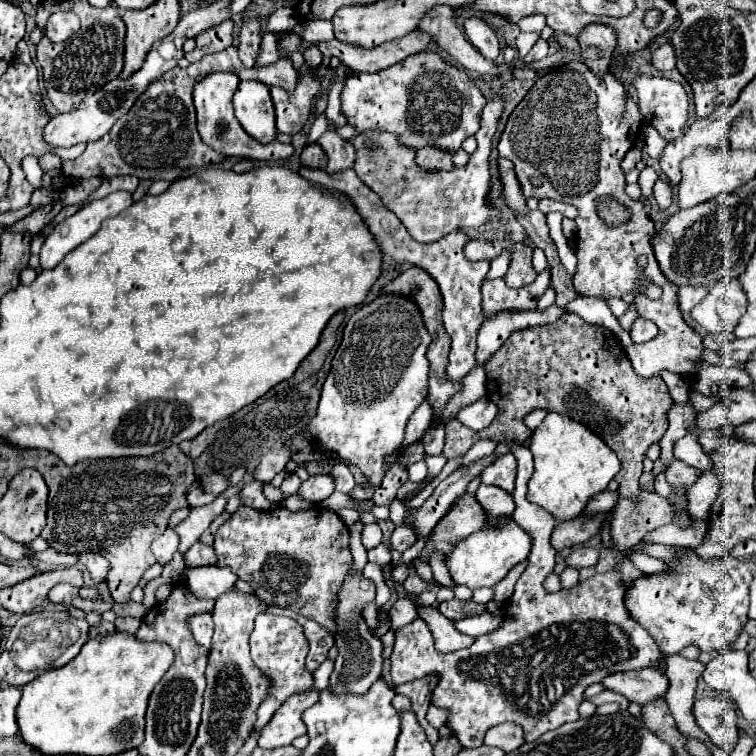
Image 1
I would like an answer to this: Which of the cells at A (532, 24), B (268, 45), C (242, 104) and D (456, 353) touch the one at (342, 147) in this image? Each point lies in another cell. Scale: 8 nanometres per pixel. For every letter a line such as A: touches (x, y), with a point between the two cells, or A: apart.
A: apart
B: apart
C: apart
D: touches (337, 171)

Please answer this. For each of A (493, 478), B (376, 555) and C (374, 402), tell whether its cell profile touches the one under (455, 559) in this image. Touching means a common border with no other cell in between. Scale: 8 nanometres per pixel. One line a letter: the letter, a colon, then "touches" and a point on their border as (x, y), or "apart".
A: apart
B: apart
C: apart

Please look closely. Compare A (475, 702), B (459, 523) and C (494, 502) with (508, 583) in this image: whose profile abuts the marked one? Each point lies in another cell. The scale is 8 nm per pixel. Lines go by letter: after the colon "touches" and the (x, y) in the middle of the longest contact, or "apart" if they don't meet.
A: touches (516, 582)
B: apart
C: apart

